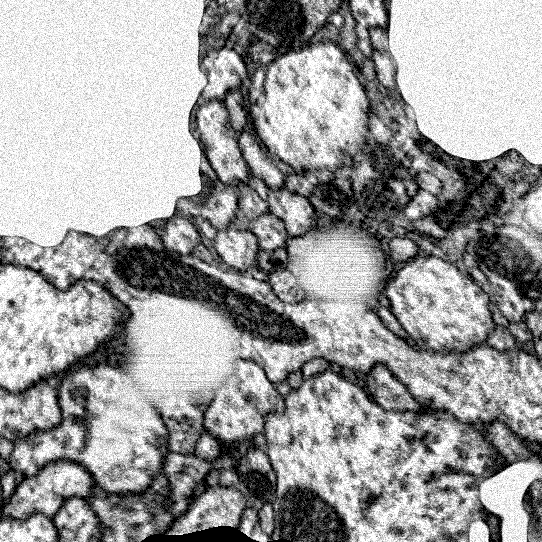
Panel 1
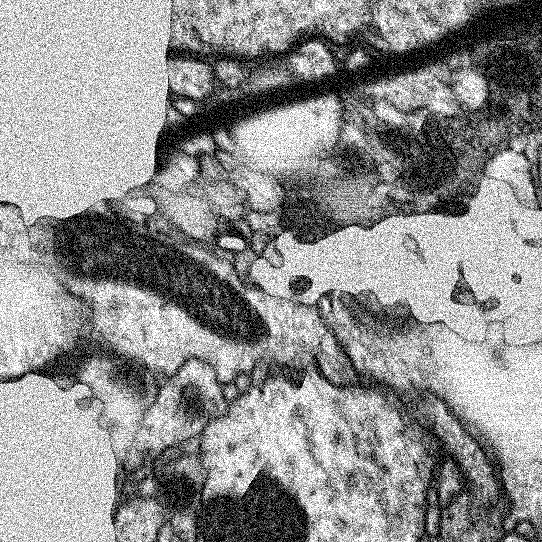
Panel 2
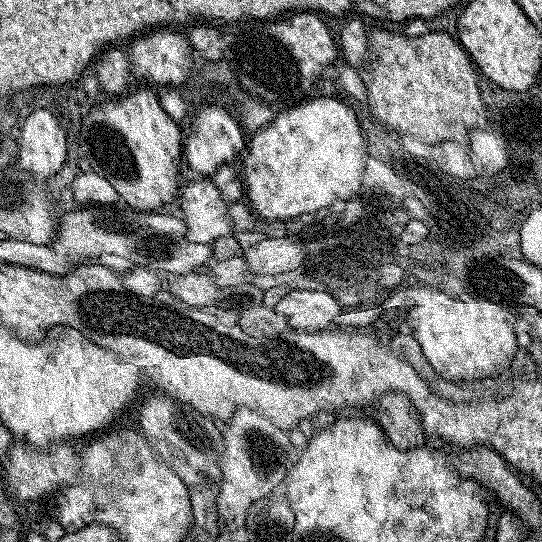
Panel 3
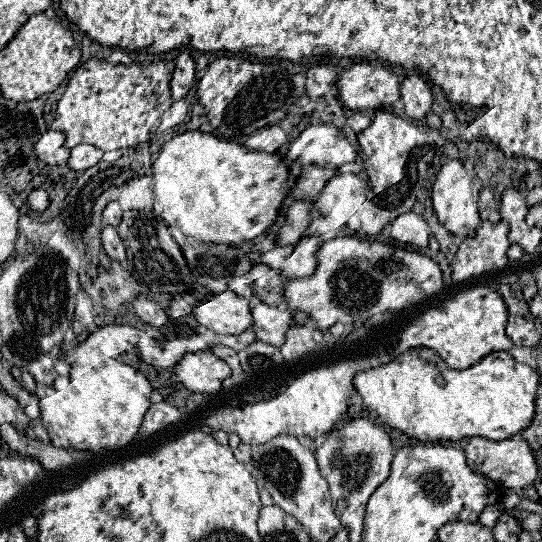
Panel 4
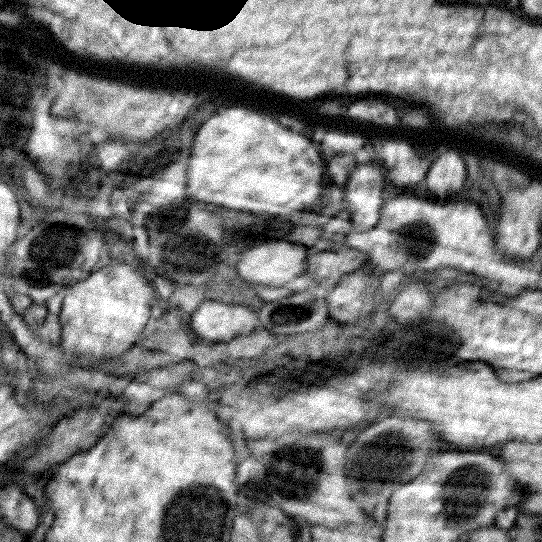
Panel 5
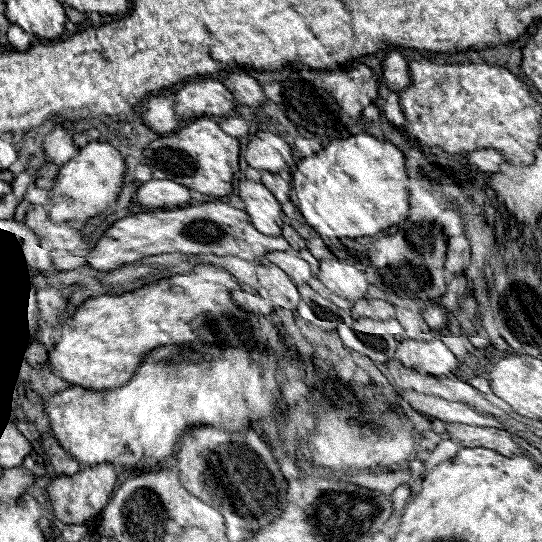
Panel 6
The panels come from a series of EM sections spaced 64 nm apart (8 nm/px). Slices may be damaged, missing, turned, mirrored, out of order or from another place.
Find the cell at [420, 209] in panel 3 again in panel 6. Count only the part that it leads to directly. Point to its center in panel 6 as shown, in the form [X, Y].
[448, 223]

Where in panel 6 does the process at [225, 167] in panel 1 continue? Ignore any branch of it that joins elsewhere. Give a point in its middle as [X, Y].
[263, 206]

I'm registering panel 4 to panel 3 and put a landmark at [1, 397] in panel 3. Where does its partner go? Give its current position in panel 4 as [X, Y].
[527, 409]

